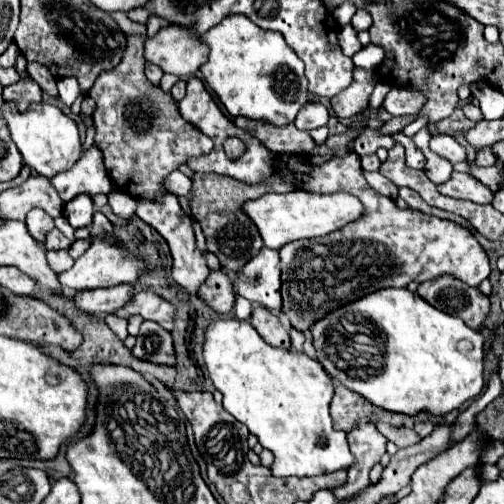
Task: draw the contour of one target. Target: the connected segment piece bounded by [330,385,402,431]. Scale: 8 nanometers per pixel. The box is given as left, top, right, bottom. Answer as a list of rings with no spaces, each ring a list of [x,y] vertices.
[[[344,385],[336,387],[336,393],[334,393],[334,399],[330,405],[330,413],[332,413],[336,429],[342,429],[342,431],[348,431],[350,425],[356,425],[356,421],[360,421],[360,417],[364,417],[364,419],[376,417],[376,419],[382,419],[396,427],[402,425],[402,415],[374,407],[364,397],[360,397],[358,393],[352,393]]]

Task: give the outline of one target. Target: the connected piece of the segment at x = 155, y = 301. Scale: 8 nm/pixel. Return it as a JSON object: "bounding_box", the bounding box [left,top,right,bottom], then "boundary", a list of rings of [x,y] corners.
{"bounding_box":[116,291,174,331],"boundary":[[[138,291],[134,295],[134,299],[122,307],[120,311],[116,311],[116,315],[130,319],[132,315],[142,315],[144,319],[156,321],[158,325],[162,325],[166,331],[172,331],[172,321],[174,321],[174,305],[164,301],[162,297],[158,297],[156,293],[150,291]]]}

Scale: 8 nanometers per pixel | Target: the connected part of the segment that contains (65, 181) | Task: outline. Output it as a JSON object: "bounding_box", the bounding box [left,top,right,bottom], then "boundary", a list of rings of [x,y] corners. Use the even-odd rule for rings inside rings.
{"bounding_box":[50,145,112,203],"boundary":[[[90,145],[90,149],[86,149],[86,153],[74,163],[72,169],[58,173],[50,181],[64,203],[80,193],[96,195],[112,191],[108,173],[104,169],[104,157],[98,145]]]}

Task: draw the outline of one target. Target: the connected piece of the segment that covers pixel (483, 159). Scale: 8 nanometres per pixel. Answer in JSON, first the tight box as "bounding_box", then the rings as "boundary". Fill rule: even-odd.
{"bounding_box":[476,147,496,167],"boundary":[[[484,147],[484,149],[480,149],[480,151],[476,153],[476,163],[478,163],[478,165],[482,165],[482,167],[494,165],[494,163],[496,163],[496,157],[494,157],[492,149],[490,149],[490,147]]]}

